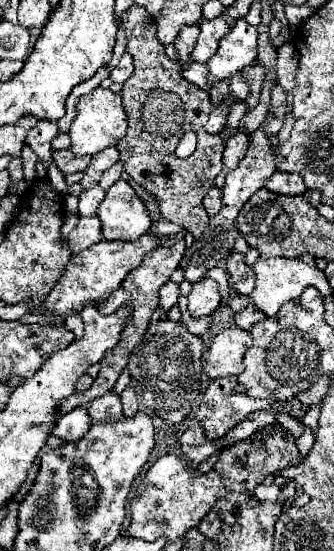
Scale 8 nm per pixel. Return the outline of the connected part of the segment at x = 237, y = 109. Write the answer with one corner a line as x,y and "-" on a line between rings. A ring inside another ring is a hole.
238,101
232,105
232,111
230,111
228,118
228,133
222,133
224,139
228,139
228,135
232,137
232,135
238,131
238,123
240,123
240,119
246,115
247,109
246,101

